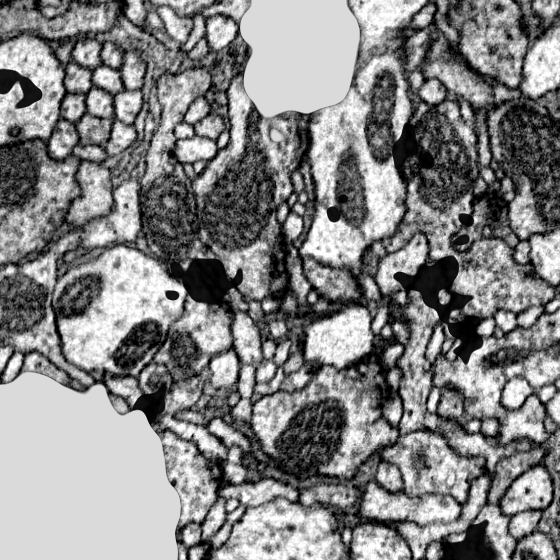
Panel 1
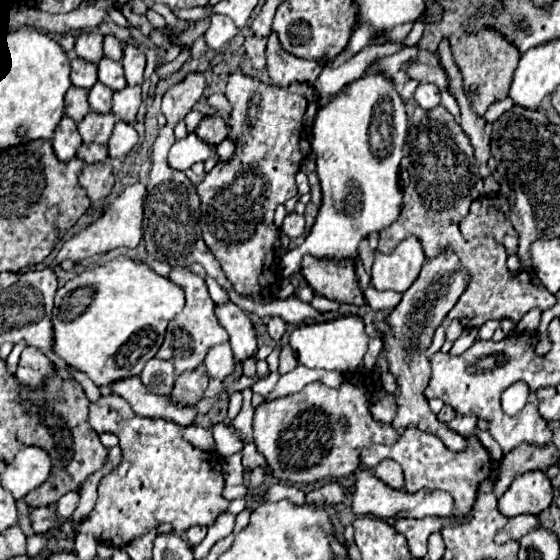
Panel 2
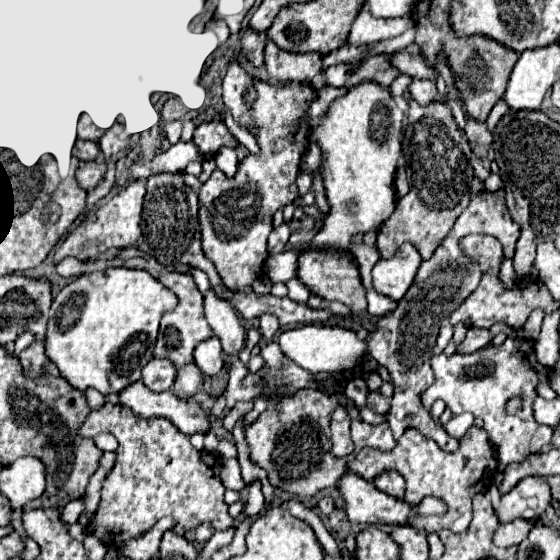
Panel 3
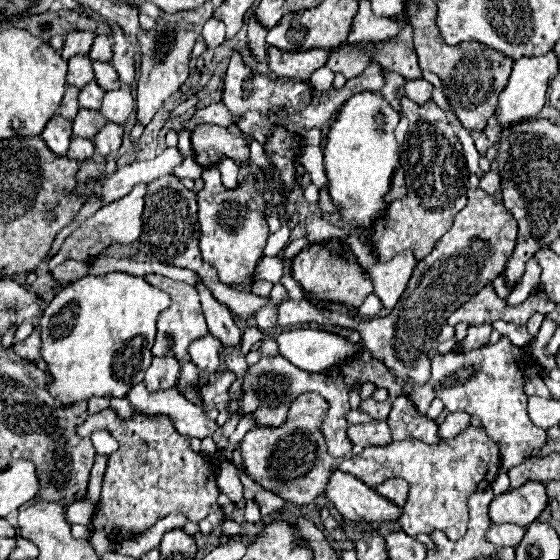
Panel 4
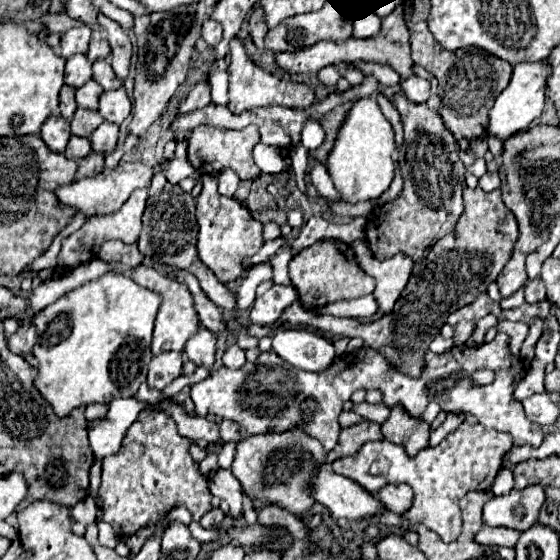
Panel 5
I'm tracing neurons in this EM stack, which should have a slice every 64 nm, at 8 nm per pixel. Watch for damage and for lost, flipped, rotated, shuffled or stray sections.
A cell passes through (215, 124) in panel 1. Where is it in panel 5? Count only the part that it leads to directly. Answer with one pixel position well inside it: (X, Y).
(211, 149)

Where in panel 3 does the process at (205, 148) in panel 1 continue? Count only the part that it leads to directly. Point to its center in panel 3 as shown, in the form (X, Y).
(175, 160)

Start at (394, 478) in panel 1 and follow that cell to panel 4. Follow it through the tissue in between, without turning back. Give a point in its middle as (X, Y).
(396, 489)

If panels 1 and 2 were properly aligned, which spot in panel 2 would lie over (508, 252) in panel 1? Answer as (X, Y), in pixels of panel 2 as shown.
(510, 254)

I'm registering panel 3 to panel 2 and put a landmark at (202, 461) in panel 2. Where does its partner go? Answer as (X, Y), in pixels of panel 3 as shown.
(204, 462)

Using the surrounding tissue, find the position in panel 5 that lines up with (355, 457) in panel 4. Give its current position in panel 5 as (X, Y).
(355, 457)

